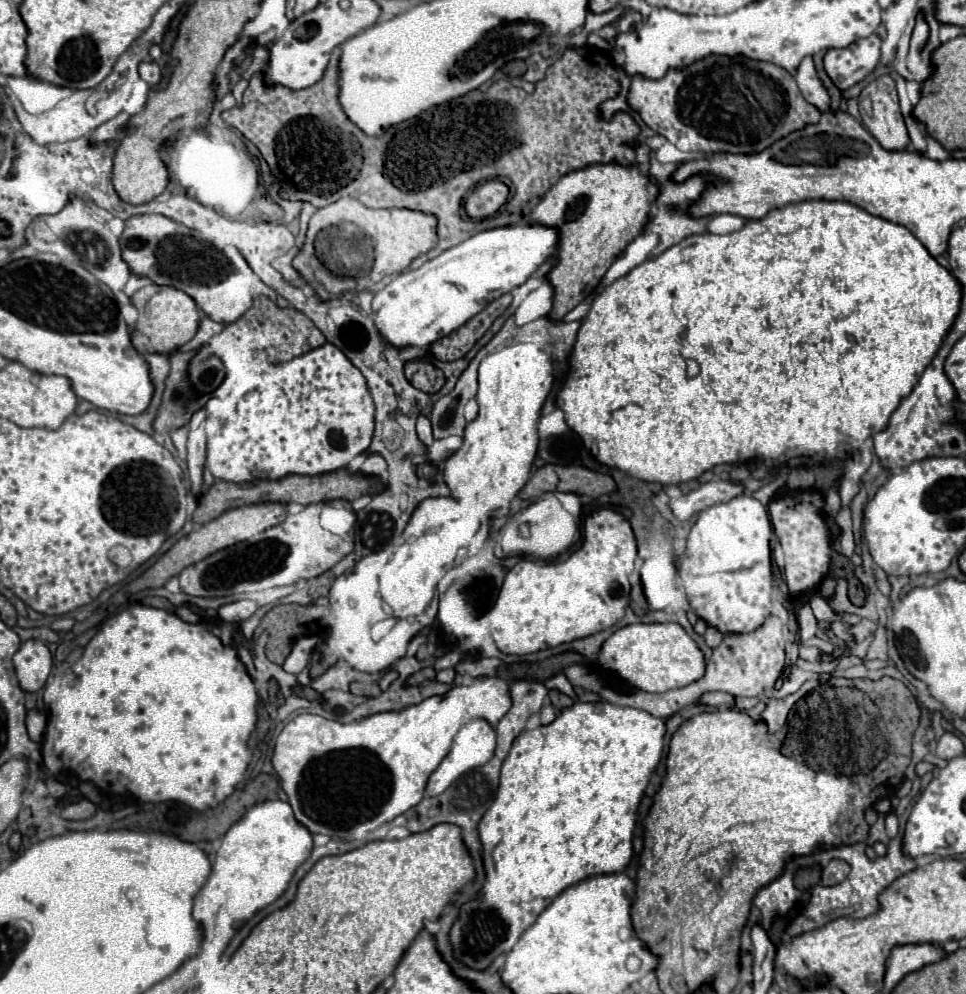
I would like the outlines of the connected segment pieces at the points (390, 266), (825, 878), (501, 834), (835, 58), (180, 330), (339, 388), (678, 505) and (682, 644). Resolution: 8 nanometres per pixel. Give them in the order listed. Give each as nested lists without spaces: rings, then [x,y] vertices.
[[[341,198],[341,200],[325,206],[325,208],[319,208],[313,214],[313,218],[309,222],[307,242],[303,246],[301,256],[307,254],[307,252],[313,252],[313,242],[323,228],[339,224],[339,222],[353,222],[361,230],[365,230],[369,236],[375,238],[375,264],[373,264],[373,270],[369,274],[369,278],[375,280],[375,282],[379,282],[385,274],[403,272],[411,264],[413,258],[429,252],[431,248],[437,246],[437,216],[417,212],[417,210],[409,210],[409,208],[389,208],[389,210],[379,208],[379,210],[375,210],[375,208],[363,206],[355,198]]]
[[[831,860],[827,864],[827,868],[823,870],[823,876],[821,876],[821,884],[823,886],[835,886],[839,884],[841,880],[845,880],[849,874],[849,864],[843,862],[843,860]]]
[[[575,702],[569,708],[563,708],[557,718],[547,724],[547,726],[539,726],[535,730],[523,730],[515,740],[513,746],[501,766],[501,782],[499,782],[499,790],[497,796],[493,800],[493,804],[489,806],[489,810],[483,814],[481,822],[479,822],[479,840],[483,844],[483,852],[485,852],[485,886],[481,890],[479,900],[467,902],[461,906],[461,914],[459,920],[453,924],[451,928],[451,944],[455,948],[455,956],[465,962],[471,968],[477,970],[485,970],[487,966],[493,964],[493,960],[499,958],[499,954],[509,952],[519,936],[525,932],[525,928],[529,928],[537,916],[567,888],[577,884],[583,878],[589,876],[597,876],[597,874],[613,874],[613,872],[623,872],[625,866],[631,862],[633,856],[633,830],[635,830],[635,822],[637,822],[637,806],[641,802],[641,796],[649,784],[651,774],[655,772],[655,768],[661,762],[663,756],[663,736],[665,736],[665,718],[657,718],[651,716],[645,710],[637,710],[637,708],[629,708],[629,706],[617,706],[611,702]]]
[[[871,34],[847,48],[831,48],[825,54],[825,70],[839,90],[847,90],[873,72],[879,62],[881,38]]]
[[[149,284],[141,290],[137,290],[131,296],[133,306],[139,310],[139,320],[135,326],[135,332],[131,334],[133,338],[133,346],[139,352],[157,352],[157,354],[169,354],[173,350],[177,350],[179,346],[183,346],[185,342],[189,342],[199,326],[201,320],[201,312],[195,304],[195,300],[173,288],[173,286],[159,286],[159,284]]]
[[[325,344],[325,346],[315,348],[299,358],[293,358],[287,364],[281,364],[275,372],[265,374],[263,380],[253,390],[247,390],[247,392],[231,390],[225,398],[213,396],[207,402],[207,456],[205,456],[205,464],[217,480],[233,480],[237,484],[245,482],[245,480],[279,480],[281,476],[287,476],[289,472],[317,476],[321,472],[333,472],[333,468],[345,468],[357,454],[363,454],[371,444],[373,428],[375,428],[375,408],[373,408],[373,398],[369,396],[365,378],[361,376],[361,372],[357,372],[357,368],[353,368],[353,364],[349,364],[349,358],[337,346]]]
[[[711,480],[707,484],[701,484],[699,488],[683,494],[681,498],[669,500],[669,508],[677,520],[689,520],[693,514],[699,514],[701,510],[729,502],[733,496],[743,494],[743,488],[729,480]]]
[[[675,622],[663,624],[629,624],[607,638],[599,652],[601,668],[617,674],[633,688],[645,692],[667,692],[683,688],[703,678],[705,654],[695,640]]]

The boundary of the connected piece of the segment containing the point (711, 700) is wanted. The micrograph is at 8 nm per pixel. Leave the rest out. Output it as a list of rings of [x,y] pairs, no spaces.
[[[707,692],[697,700],[697,704],[711,704],[715,708],[725,708],[733,706],[733,696],[727,692]]]

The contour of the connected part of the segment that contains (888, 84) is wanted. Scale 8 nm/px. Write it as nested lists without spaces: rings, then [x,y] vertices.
[[[879,76],[861,90],[859,112],[863,124],[883,148],[903,150],[909,146],[895,82],[889,76]]]

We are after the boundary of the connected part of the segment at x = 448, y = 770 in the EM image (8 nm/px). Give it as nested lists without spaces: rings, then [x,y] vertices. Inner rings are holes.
[[[487,720],[467,722],[453,738],[451,750],[429,776],[425,786],[427,796],[437,796],[447,790],[463,772],[487,764],[495,752],[495,728]]]

